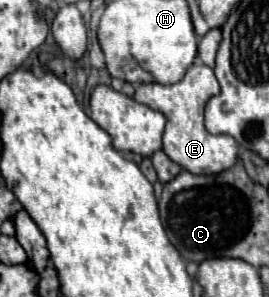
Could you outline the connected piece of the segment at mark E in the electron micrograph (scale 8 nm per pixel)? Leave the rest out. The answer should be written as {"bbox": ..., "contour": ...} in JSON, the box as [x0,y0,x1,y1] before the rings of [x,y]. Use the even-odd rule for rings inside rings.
{"bbox":[134,63,238,175],"contour":[[[194,63],[182,81],[174,85],[148,83],[136,89],[134,99],[154,111],[160,111],[166,117],[166,131],[162,139],[162,151],[178,163],[184,171],[192,175],[216,175],[230,169],[236,163],[238,147],[236,141],[228,135],[210,135],[204,127],[204,105],[206,101],[220,91],[216,75],[210,67]]]}

